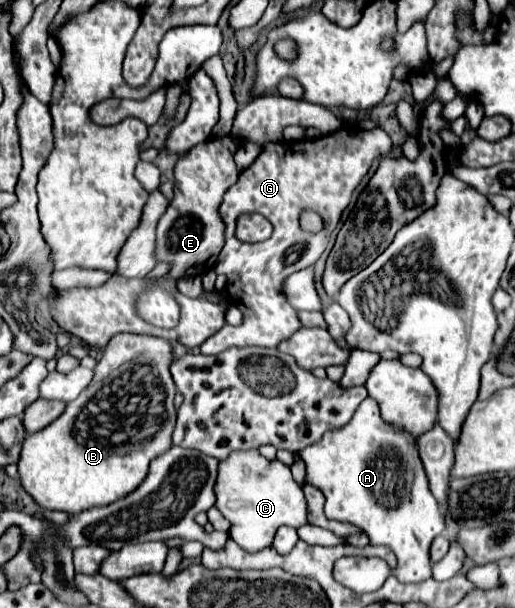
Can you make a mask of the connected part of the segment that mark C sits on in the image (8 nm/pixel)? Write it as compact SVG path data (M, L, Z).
M233 450L219 462L215 496L215 508L231 522L229 536L251 552L271 546L279 526L299 528L307 524L305 496L301 486L291 478L289 466L279 460L267 460L257 450Z

